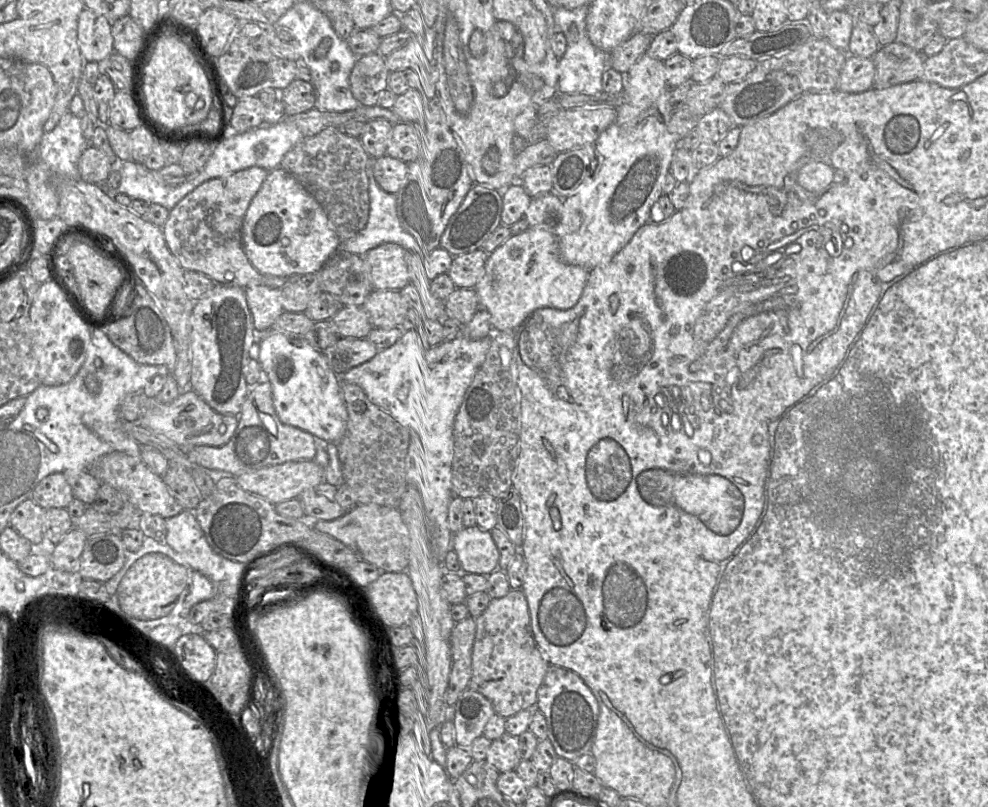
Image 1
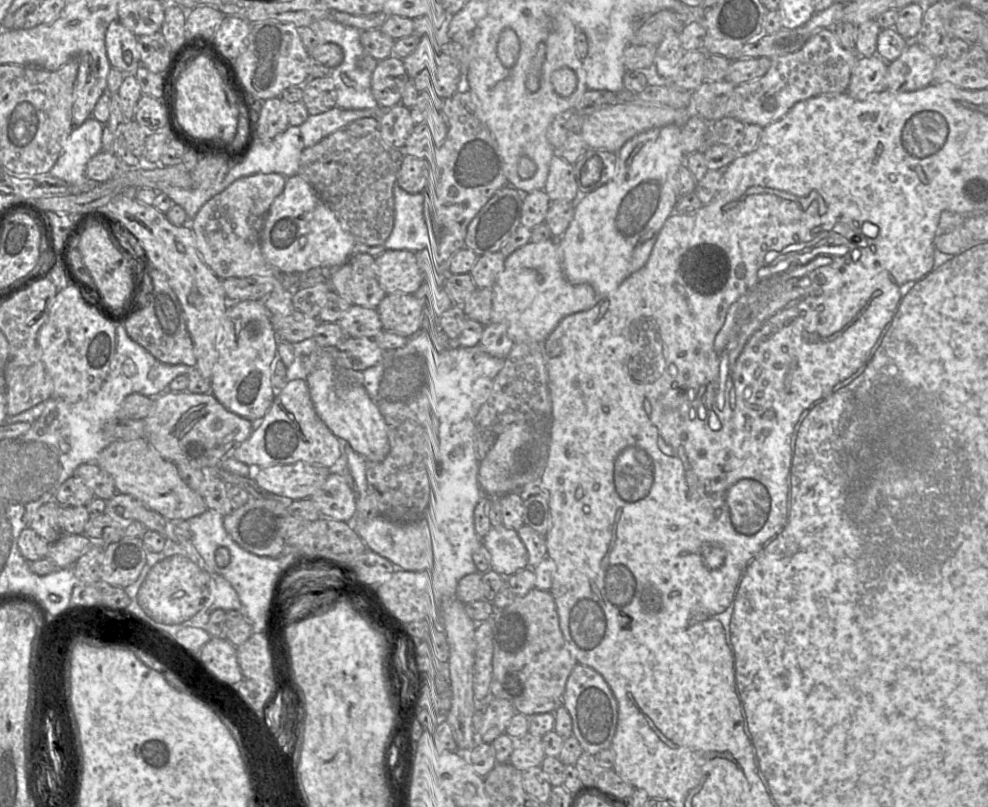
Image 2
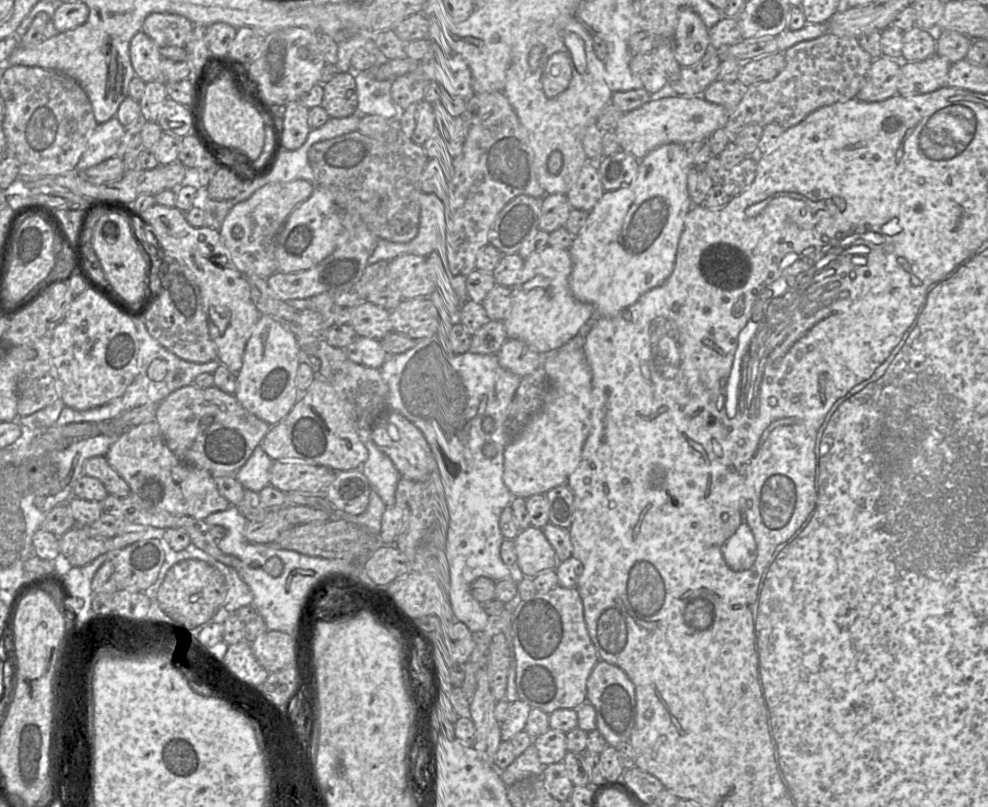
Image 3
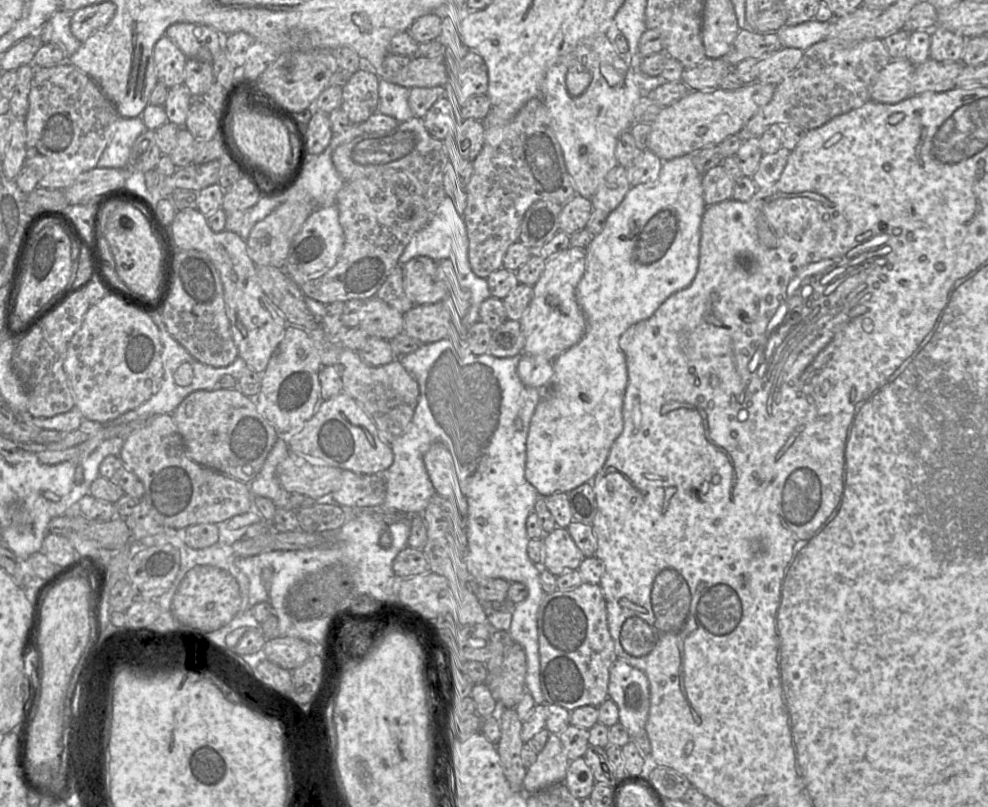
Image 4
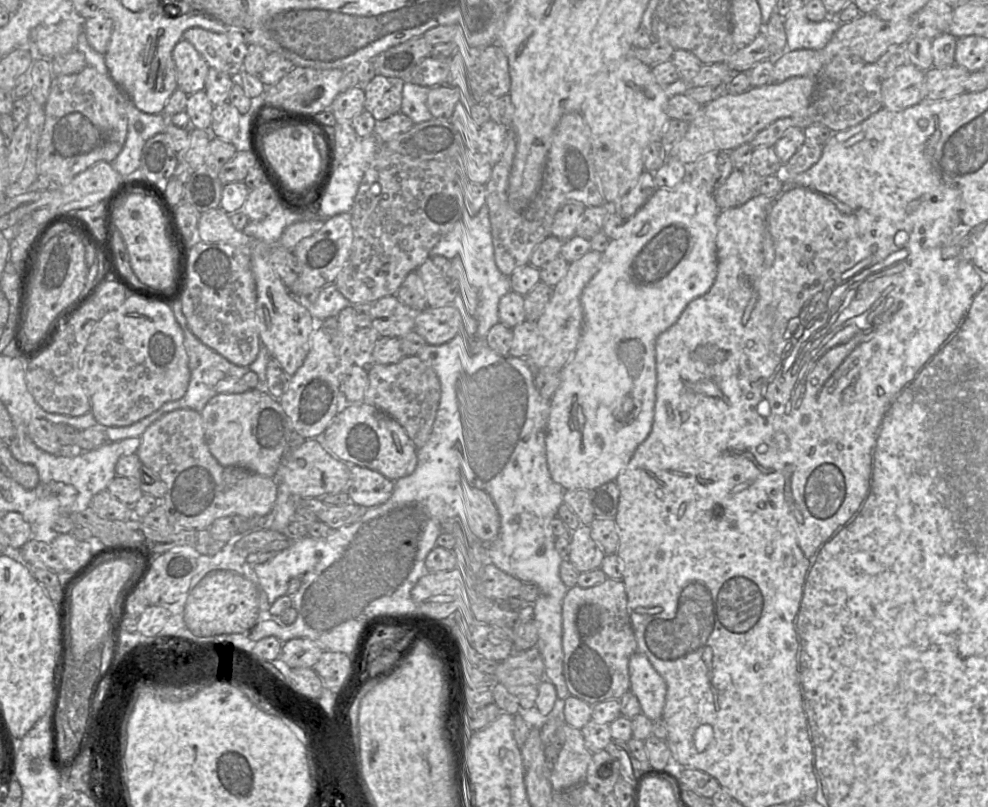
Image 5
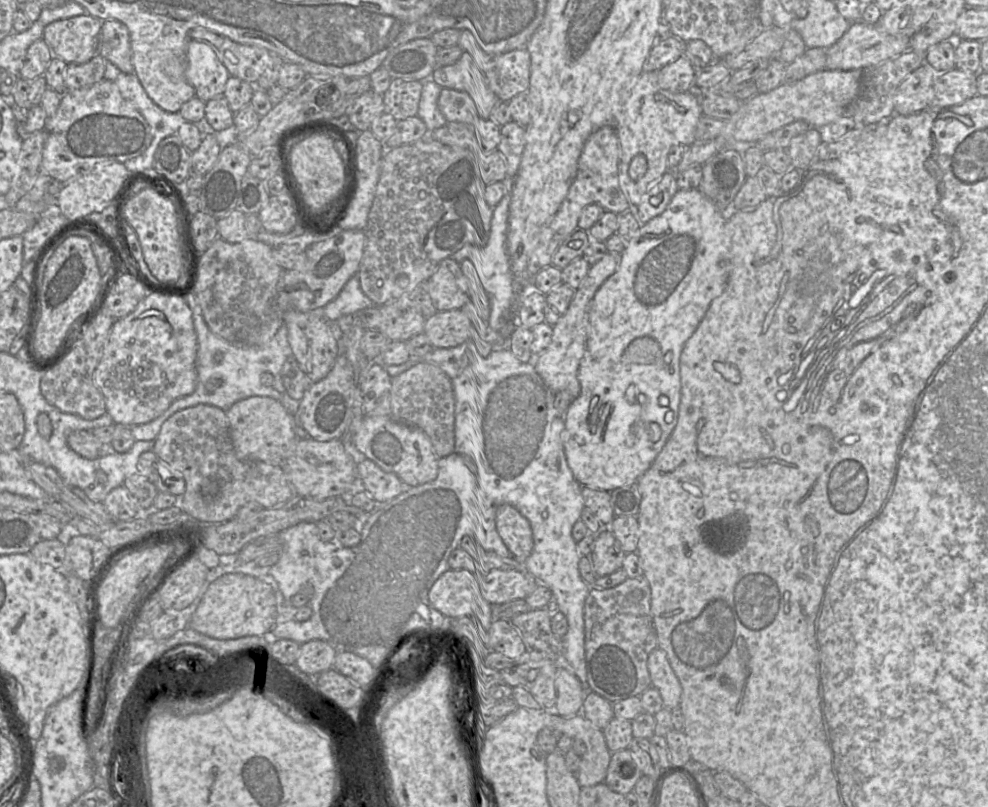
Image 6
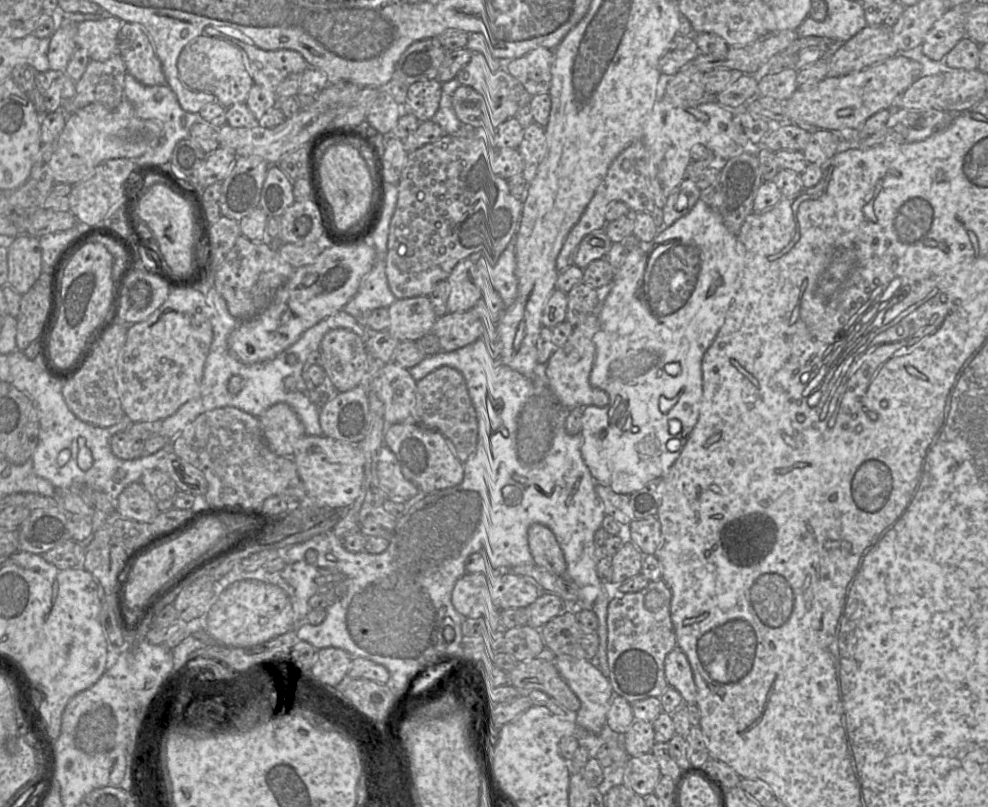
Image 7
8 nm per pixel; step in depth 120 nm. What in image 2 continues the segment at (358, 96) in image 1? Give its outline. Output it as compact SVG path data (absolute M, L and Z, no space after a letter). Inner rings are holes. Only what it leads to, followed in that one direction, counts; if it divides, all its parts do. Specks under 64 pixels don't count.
M390 56L378 61L371 77L371 90L379 106L392 108L400 104L408 80L402 59Z

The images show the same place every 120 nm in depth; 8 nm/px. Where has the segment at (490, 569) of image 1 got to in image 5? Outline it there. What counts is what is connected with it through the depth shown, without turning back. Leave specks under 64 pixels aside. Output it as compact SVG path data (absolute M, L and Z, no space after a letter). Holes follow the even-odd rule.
M590 525L576 528L570 536L571 541L565 559L581 573L599 569L606 555L592 539Z

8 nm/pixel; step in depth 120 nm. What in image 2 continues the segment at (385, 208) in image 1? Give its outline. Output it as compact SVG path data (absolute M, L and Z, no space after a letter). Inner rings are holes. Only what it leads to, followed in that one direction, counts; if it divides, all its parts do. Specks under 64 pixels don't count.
M395 188L394 227L383 245L356 244L355 253L367 253L377 257L386 250L410 250L418 252L433 248L433 238L424 215L425 197L422 193L409 193Z

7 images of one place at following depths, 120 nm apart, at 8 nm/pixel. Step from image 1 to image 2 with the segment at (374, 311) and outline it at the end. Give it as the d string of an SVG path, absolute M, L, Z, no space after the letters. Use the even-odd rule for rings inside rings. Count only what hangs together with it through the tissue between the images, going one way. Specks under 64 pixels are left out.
M387 294L376 310L380 316L383 330L410 338L419 333L423 327L423 307L412 294Z

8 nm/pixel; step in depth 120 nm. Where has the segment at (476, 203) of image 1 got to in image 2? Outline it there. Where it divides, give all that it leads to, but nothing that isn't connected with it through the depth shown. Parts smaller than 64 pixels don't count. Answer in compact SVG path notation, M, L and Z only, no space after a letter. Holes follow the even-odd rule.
M505 186L495 192L467 227L465 248L483 255L499 252L515 231L522 225L522 207L524 194L519 190Z

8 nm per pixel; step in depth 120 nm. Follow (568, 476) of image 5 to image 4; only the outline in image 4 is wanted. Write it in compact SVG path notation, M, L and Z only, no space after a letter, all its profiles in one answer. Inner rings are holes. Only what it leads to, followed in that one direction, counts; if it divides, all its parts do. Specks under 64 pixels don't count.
M692 157L666 160L655 181L630 188L620 205L608 214L603 230L585 250L585 272L574 292L587 319L586 330L576 343L581 352L566 360L565 367L559 367L559 362L553 363L557 375L541 391L526 442L525 477L541 497L570 492L592 481L604 466L609 449L623 428L621 403L628 377L627 363L619 346L620 337L631 326L649 319L671 295L693 282L699 266L701 221L706 207L702 175ZM593 359L596 371L589 371ZM602 407L610 409L607 416L600 416L596 411Z

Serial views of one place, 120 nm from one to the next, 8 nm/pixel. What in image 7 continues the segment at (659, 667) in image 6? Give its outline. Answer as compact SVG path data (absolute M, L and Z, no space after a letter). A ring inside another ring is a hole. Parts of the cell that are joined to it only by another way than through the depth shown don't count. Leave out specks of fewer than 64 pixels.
M677 646L666 657L665 677L669 686L681 694L686 704L695 704L697 689L693 671L687 656Z

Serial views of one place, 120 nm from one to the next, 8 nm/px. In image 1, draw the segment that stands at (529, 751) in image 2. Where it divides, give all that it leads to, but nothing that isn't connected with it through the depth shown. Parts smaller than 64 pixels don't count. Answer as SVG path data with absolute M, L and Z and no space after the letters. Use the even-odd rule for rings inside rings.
M507 733L491 742L485 757L500 773L514 771L522 759L518 736Z

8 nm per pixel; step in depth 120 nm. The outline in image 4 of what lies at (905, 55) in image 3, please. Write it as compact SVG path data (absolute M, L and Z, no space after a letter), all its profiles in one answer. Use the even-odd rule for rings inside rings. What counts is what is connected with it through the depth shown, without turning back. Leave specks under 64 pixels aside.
M936 26L931 30L930 59L961 62L966 38Z

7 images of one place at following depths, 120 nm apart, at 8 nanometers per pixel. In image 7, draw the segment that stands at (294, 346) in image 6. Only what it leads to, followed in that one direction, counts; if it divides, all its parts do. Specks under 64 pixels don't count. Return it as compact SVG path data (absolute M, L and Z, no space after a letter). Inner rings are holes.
M343 328L332 329L322 338L318 352L321 359L321 366L324 368L329 379L338 392L349 391L358 386L365 386L368 390L369 384L381 365L367 351L364 338Z

